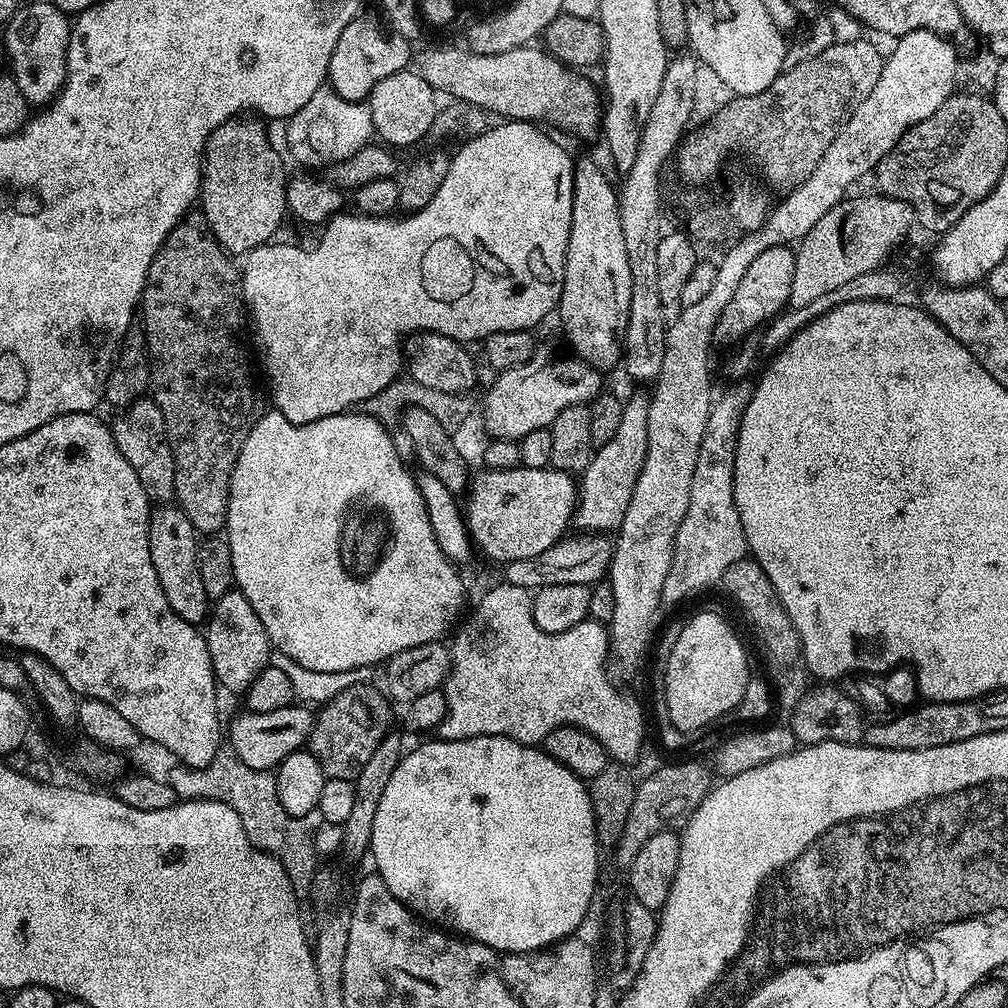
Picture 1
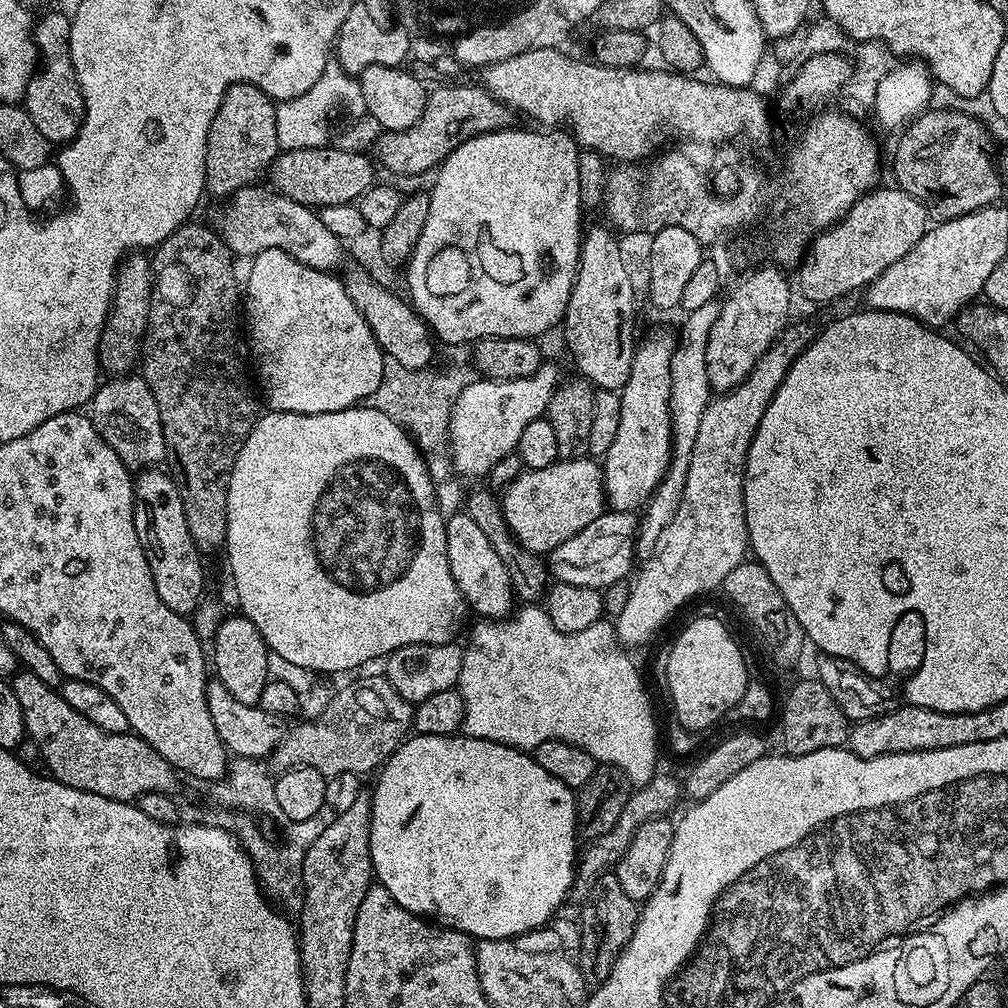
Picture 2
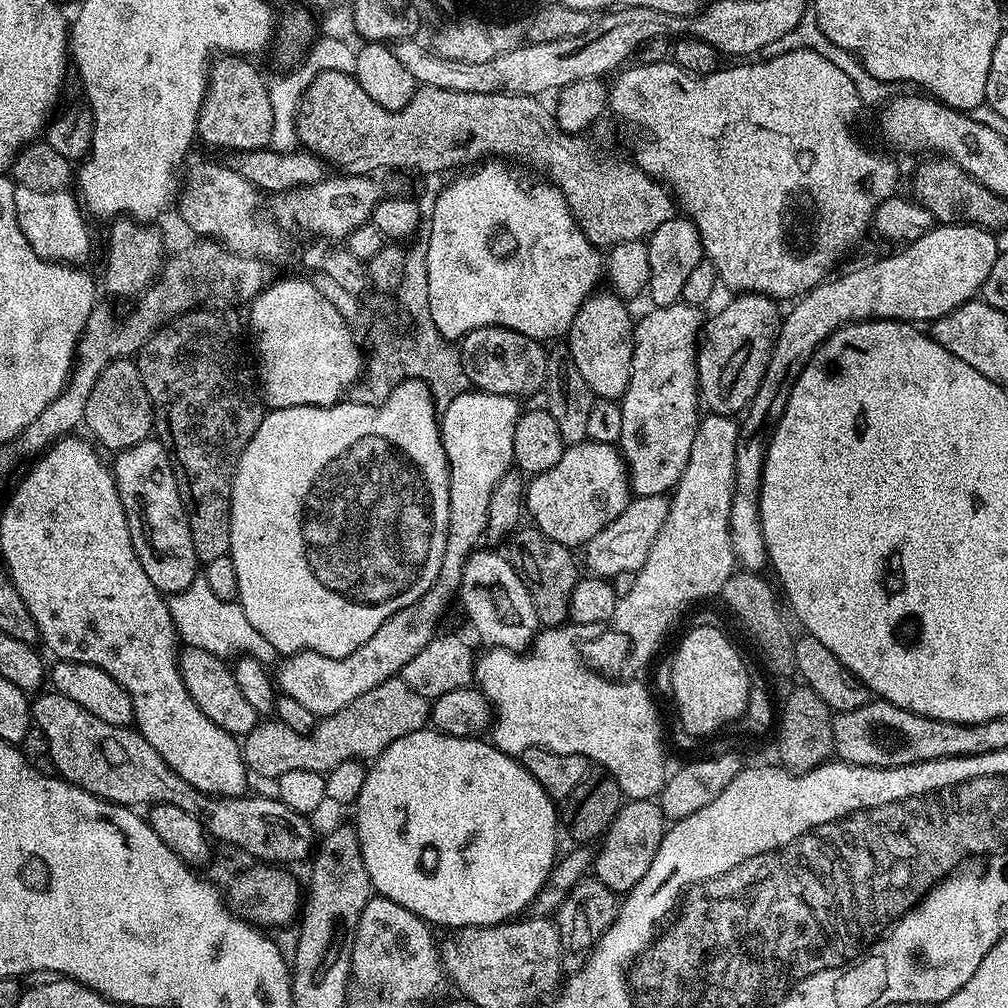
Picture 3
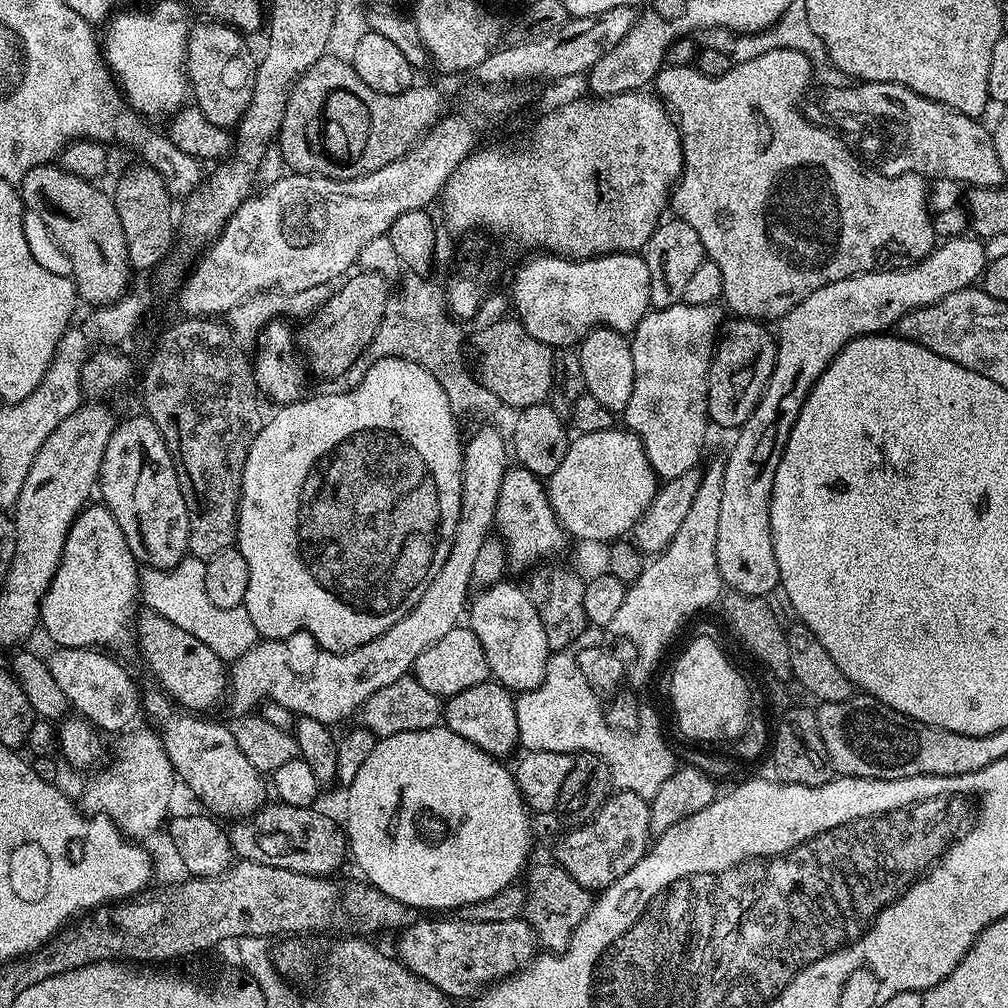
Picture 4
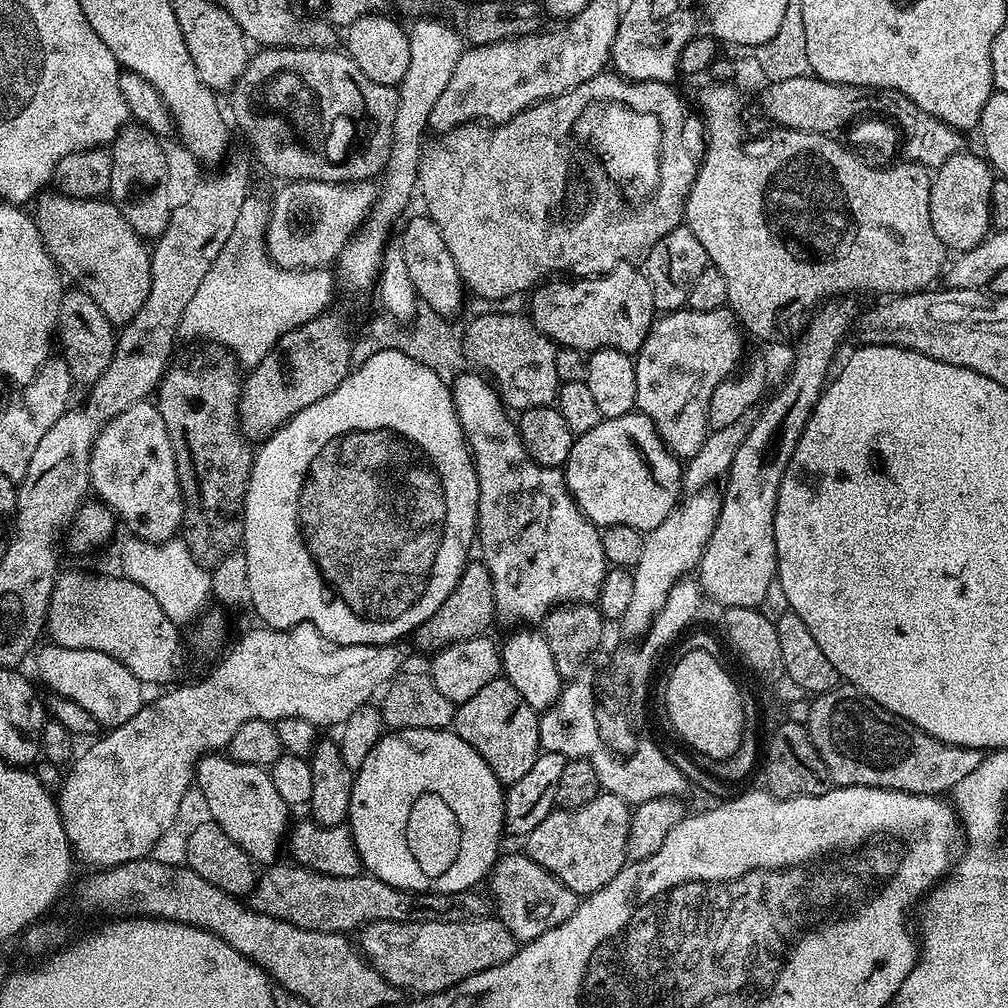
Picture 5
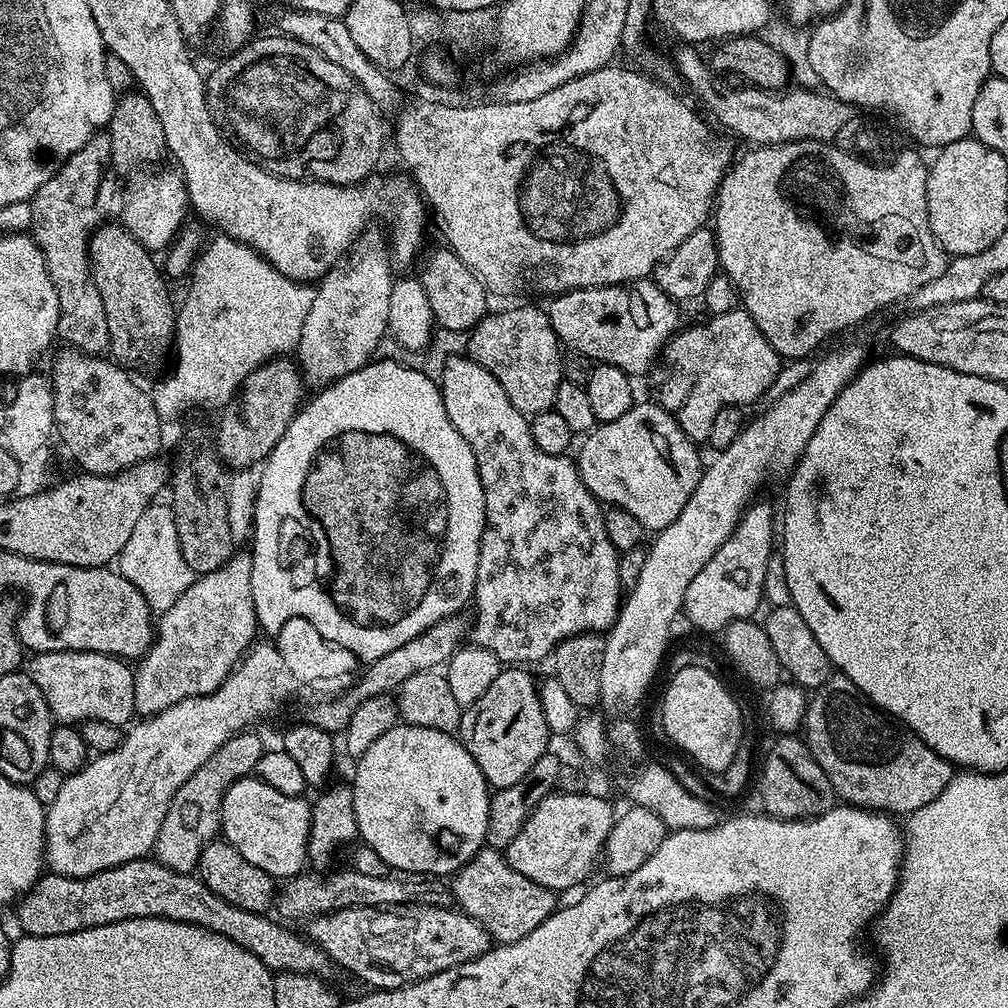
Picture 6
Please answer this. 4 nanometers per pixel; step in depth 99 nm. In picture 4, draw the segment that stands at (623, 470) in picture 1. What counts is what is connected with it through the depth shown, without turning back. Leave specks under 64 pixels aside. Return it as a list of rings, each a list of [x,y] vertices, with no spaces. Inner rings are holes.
[[[681,302],[649,310],[630,333],[634,354],[634,394],[630,394],[630,402],[624,408],[622,419],[630,431],[640,438],[646,450],[646,458],[650,458],[650,466],[661,481],[674,479],[700,464],[698,462],[700,451],[704,448],[704,435],[710,429],[708,371],[718,343],[718,329],[725,323],[723,311],[725,309],[719,303],[694,306]]]

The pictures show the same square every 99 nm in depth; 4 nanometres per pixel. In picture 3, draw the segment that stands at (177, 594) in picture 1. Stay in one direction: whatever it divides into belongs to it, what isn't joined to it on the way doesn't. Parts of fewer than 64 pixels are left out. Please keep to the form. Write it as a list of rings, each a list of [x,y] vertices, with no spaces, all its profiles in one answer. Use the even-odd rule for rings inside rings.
[[[149,438],[138,442],[138,446],[119,449],[115,456],[116,461],[110,464],[112,476],[116,479],[118,498],[122,498],[134,554],[142,562],[142,570],[146,570],[150,582],[154,582],[161,594],[185,591],[198,575],[198,561],[168,451],[159,439]]]

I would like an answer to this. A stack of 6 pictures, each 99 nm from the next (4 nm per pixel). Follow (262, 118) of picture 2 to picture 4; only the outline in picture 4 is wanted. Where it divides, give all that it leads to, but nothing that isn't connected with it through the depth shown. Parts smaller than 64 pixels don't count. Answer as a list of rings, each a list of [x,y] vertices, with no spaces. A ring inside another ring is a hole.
[[[211,18],[200,23],[204,24],[193,23],[188,29],[186,71],[190,96],[195,107],[200,108],[214,126],[231,129],[240,123],[250,106],[258,60],[255,55],[252,57],[244,41],[247,39],[232,25]]]

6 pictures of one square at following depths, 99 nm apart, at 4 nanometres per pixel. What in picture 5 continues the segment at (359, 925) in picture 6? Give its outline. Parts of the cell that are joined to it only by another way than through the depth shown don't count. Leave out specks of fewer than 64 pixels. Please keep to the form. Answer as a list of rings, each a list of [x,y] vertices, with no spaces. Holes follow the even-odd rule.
[[[498,918],[467,920],[466,922],[422,922],[421,920],[379,920],[359,929],[358,947],[382,974],[382,978],[397,990],[409,988],[412,994],[441,992],[482,970],[490,970],[506,962],[516,953],[518,941]]]

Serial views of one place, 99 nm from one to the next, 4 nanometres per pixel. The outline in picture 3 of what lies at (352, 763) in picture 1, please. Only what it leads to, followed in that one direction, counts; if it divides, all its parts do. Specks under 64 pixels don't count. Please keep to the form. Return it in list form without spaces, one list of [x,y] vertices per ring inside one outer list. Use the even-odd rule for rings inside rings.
[[[393,678],[374,686],[374,690],[366,690],[362,698],[354,698],[350,706],[342,706],[334,714],[323,717],[311,732],[290,730],[282,721],[275,718],[261,719],[248,731],[242,740],[244,762],[249,772],[257,772],[267,780],[274,780],[277,776],[287,774],[290,770],[314,770],[315,772],[328,773],[334,766],[347,760],[371,762],[390,746],[390,742],[398,742],[398,738],[406,738],[406,734],[421,731],[430,720],[430,702],[418,690],[410,690],[406,682]]]

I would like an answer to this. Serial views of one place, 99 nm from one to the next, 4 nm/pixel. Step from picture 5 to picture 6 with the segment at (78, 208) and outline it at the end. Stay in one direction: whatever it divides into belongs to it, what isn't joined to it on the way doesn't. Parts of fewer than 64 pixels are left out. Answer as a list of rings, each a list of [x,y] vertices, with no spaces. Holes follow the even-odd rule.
[[[119,222],[101,224],[88,242],[92,281],[102,294],[102,306],[106,306],[110,356],[128,370],[141,368],[148,372],[158,367],[164,355],[167,352],[169,355],[176,331],[177,309],[168,293],[169,281],[158,260],[152,256],[155,255]]]

